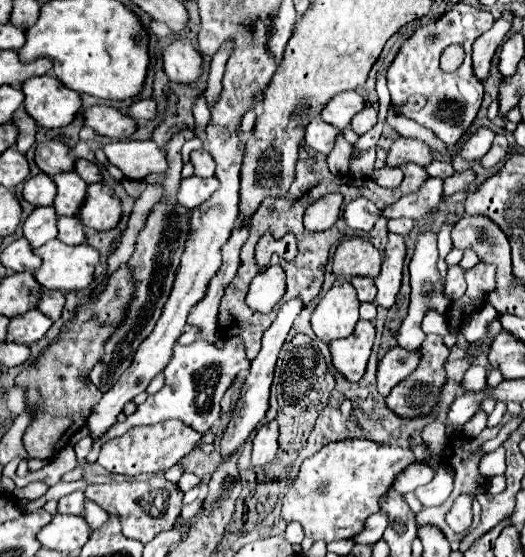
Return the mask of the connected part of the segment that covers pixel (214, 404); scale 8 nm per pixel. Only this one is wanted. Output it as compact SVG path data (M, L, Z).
M222 338L222 346L176 346L170 364L164 370L166 384L164 388L150 396L144 404L138 406L134 414L130 414L124 422L116 422L106 434L94 442L90 454L86 456L88 462L96 462L100 454L100 446L107 441L122 436L134 426L156 424L168 418L180 418L184 424L194 428L196 432L208 432L214 422L220 418L220 400L236 374L244 368L250 368L250 360L246 358L246 346L242 346L242 338Z

